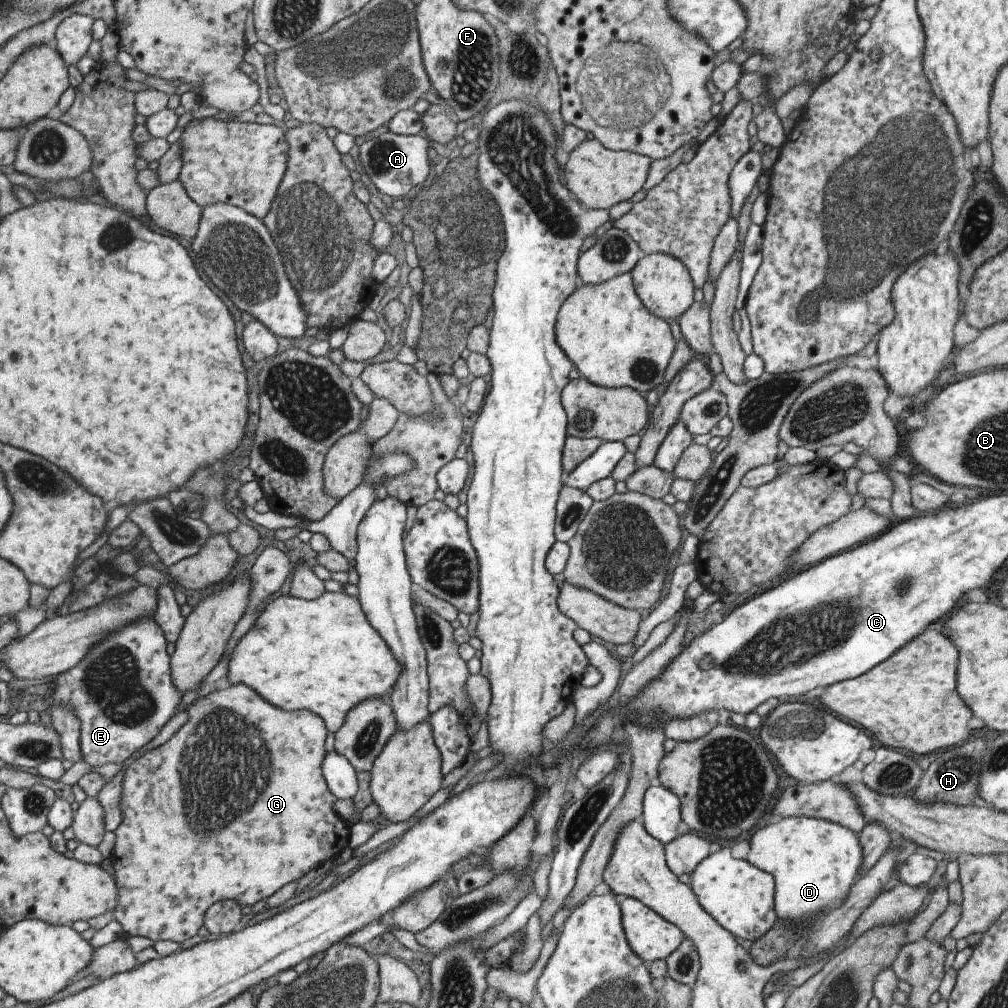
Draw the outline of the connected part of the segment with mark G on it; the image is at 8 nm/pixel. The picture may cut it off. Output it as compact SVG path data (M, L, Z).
M243 684L230 685L218 692L209 692L203 698L196 695L185 711L187 722L167 742L148 751L145 750L143 754L135 758L125 768L125 774L121 780L121 794L119 794L121 823L114 830L115 844L113 844L109 859L115 874L115 888L117 888L117 906L112 916L121 925L124 937L183 942L197 934L197 930L202 926L201 916L213 902L231 898L239 906L255 904L257 900L275 894L285 884L298 882L311 868L329 860L337 862L339 857L347 851L350 826L333 811L332 805L337 798L329 792L321 776L321 760L325 754L323 741L327 736L327 729L319 716L311 712L303 712L303 710L299 712L279 710Z

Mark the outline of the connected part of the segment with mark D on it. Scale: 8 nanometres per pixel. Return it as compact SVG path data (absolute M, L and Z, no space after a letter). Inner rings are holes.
M783 817L756 830L748 844L745 860L773 877L776 920L797 926L813 922L817 914L837 908L860 876L863 852L859 836L825 819Z

